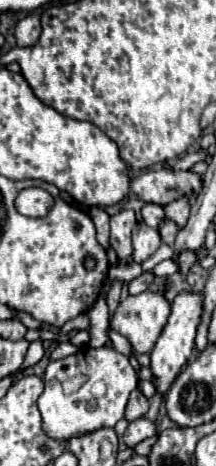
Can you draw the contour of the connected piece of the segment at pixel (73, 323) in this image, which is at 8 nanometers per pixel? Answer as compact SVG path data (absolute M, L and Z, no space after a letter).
M87 313L77 316L75 319L72 319L65 323L61 328L62 333L67 334L72 330L85 330L89 331L89 318Z

